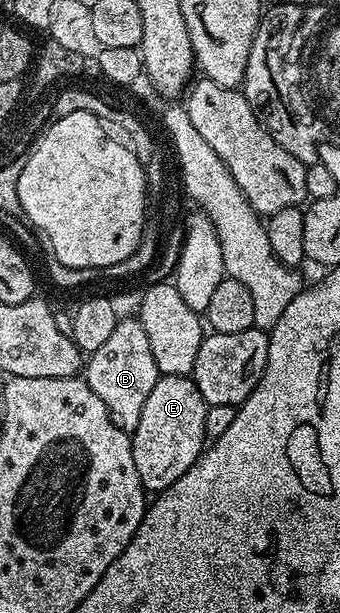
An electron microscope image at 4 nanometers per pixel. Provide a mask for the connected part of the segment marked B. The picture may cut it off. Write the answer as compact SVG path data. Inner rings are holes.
M138 317L120 318L113 333L101 344L101 349L90 352L85 359L85 378L89 389L105 401L105 409L109 409L109 417L117 429L128 433L137 429L137 421L141 421L141 409L145 409L145 401L159 380L157 361L153 361L153 349L149 349L149 337L145 334L145 325L141 325Z

